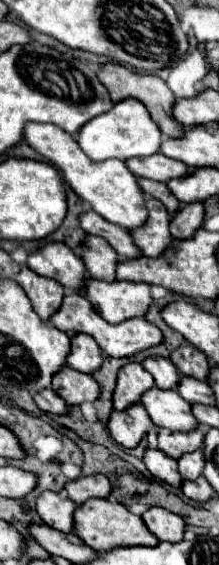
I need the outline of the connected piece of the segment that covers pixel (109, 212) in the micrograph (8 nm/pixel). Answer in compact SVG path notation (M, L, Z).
M29 123L25 127L25 141L39 151L45 159L49 159L61 173L63 179L71 185L71 189L91 205L95 213L99 213L109 223L115 223L127 231L135 231L145 225L147 221L147 207L145 195L137 183L137 177L127 169L125 163L109 159L105 163L93 163L77 145L77 141L59 129L57 125L39 125Z

